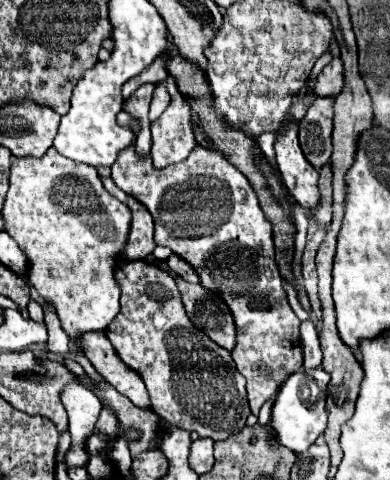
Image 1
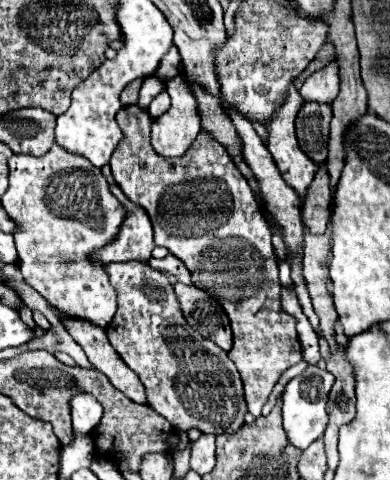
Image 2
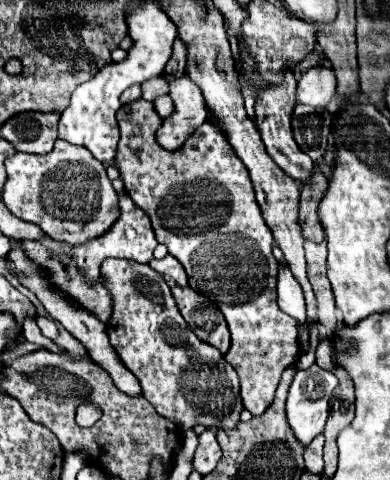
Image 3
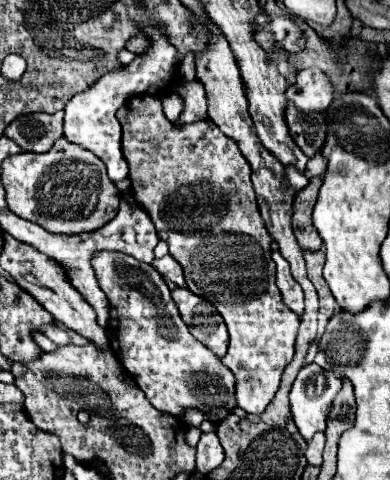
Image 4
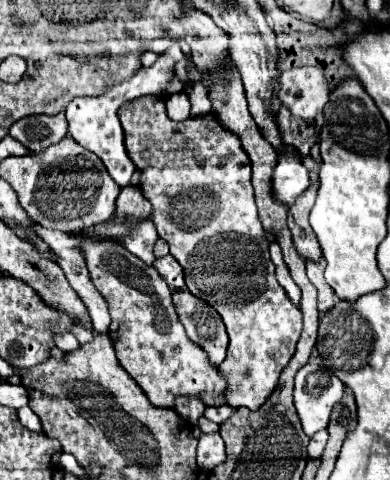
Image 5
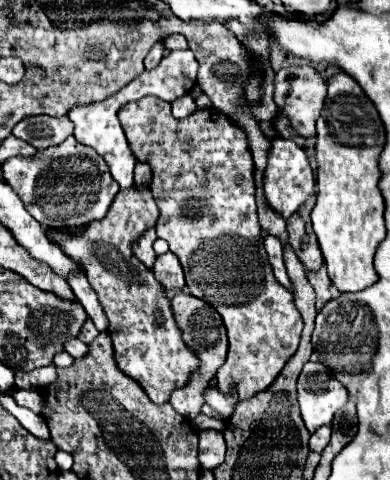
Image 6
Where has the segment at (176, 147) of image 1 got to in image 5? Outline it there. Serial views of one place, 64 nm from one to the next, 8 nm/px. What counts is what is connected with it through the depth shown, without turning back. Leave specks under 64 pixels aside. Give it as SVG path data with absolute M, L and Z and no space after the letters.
M196 82L190 84L186 94L190 96L190 102L192 102L192 114L190 116L202 116L202 114L212 110L212 102L208 98L208 92L204 92L202 84L196 84Z

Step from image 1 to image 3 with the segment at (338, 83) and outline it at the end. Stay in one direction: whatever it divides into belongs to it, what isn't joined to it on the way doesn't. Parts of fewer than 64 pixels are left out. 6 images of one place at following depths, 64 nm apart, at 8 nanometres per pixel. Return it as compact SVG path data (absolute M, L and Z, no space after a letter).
M316 66L302 74L296 86L298 104L326 108L336 94L336 76L328 66Z

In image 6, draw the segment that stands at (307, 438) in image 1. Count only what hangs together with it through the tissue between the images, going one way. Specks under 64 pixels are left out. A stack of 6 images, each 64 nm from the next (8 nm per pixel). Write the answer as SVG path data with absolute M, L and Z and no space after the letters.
M306 362L300 376L298 376L298 402L300 402L300 412L306 428L314 432L320 428L320 424L330 424L334 414L348 402L348 392L338 384L336 376L332 376L330 368L326 368L322 362Z

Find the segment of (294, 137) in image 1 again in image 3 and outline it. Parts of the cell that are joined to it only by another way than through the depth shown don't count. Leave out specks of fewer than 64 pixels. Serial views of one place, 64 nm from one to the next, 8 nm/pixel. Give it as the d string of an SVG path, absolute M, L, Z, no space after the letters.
M282 70L282 82L280 84L268 84L264 82L258 74L254 78L256 86L256 106L254 106L254 112L256 112L256 126L258 126L258 132L262 136L262 142L266 146L266 152L270 154L272 160L276 160L276 164L280 168L284 168L284 172L288 172L288 176L292 176L294 180L308 180L310 172L312 172L312 166L314 162L308 158L308 154L304 154L298 144L294 142L294 136L292 136L292 128L290 128L290 114L292 114L292 108L296 106L296 96L294 96L294 88L296 88L296 78L294 78L294 72L290 70Z

